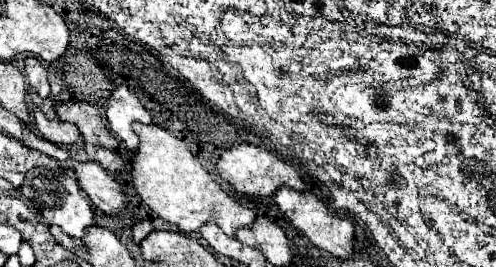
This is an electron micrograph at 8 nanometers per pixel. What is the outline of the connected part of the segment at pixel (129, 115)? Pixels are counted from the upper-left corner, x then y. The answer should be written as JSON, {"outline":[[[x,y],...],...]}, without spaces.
{"outline":[[[116,88],[114,94],[108,100],[106,108],[106,118],[110,124],[112,134],[116,134],[128,150],[136,152],[138,150],[138,136],[132,130],[134,122],[142,124],[152,124],[150,112],[142,106],[136,94],[132,94],[128,88]]]}

